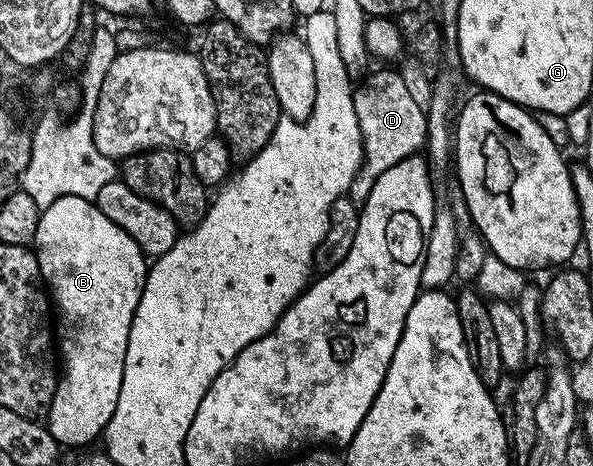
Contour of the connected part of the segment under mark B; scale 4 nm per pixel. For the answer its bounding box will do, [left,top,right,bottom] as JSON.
[33,196,147,447]

